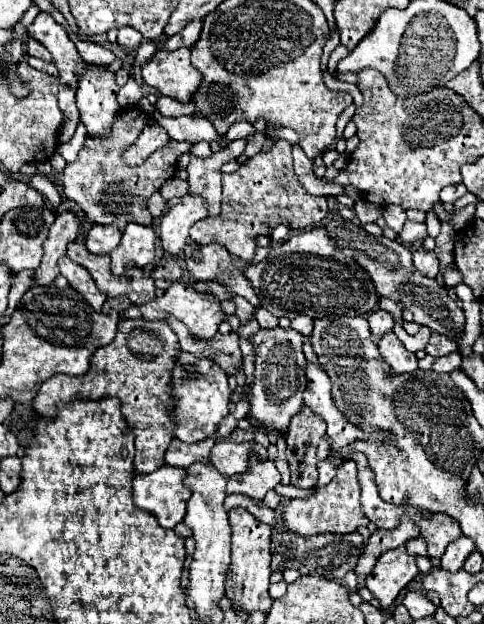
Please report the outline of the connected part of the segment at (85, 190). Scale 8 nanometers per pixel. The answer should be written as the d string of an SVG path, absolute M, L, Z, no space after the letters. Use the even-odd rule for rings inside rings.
M129 107L119 113L119 119L115 119L111 137L107 139L85 139L83 149L79 151L77 159L69 163L63 171L63 193L67 199L75 201L89 221L99 223L99 225L115 225L121 233L129 223L141 223L141 225L151 225L153 217L147 209L147 199L163 187L165 181L169 181L175 175L177 169L177 159L189 152L191 143L171 140L171 143L155 153L151 153L141 165L129 167L123 159L123 153L127 147L131 147L141 129L145 127L147 115L141 109Z

